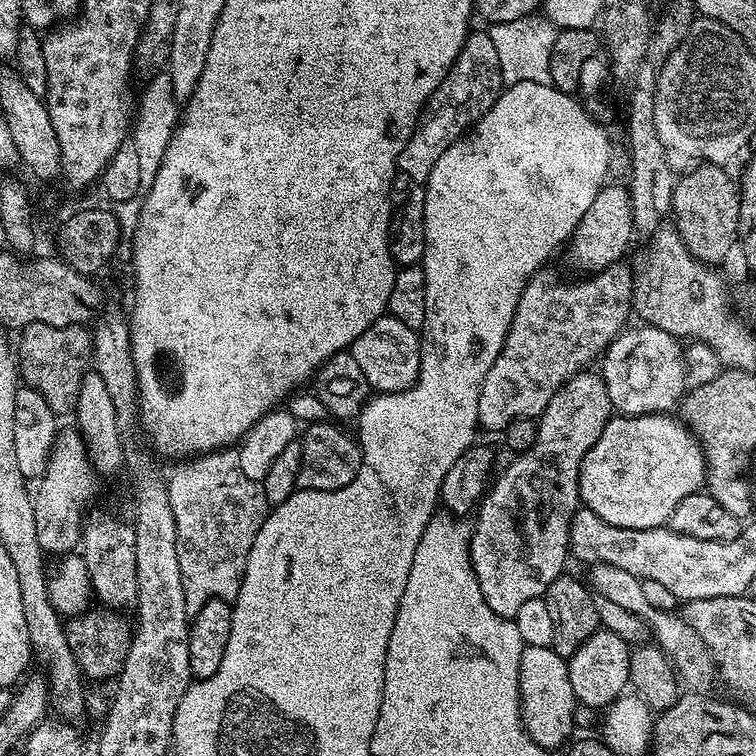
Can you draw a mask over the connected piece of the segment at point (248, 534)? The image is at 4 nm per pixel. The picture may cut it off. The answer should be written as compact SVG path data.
M235 447L203 452L200 456L184 458L172 473L167 473L170 510L174 510L174 526L178 526L178 570L182 570L182 590L186 594L186 610L194 614L211 600L236 599L246 570L246 558L254 538L267 518L270 505L264 485L259 479L242 474L240 453Z

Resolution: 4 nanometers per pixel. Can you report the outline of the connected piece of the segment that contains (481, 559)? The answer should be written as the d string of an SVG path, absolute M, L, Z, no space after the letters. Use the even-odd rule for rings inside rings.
M592 370L578 373L567 380L550 398L546 410L539 416L536 441L530 450L519 453L516 460L500 477L491 481L478 507L475 509L476 524L472 528L472 541L468 553L472 559L472 573L478 578L482 598L494 614L505 618L519 617L519 612L531 600L539 601L550 582L557 580L565 571L564 563L570 560L572 516L581 507L580 471L585 454L598 442L598 434L606 426L613 411L606 386L600 374Z

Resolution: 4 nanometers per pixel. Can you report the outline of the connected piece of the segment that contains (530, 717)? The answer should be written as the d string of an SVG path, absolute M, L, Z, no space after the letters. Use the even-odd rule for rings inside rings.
M527 645L519 664L520 712L524 729L536 745L555 750L570 734L578 701L570 684L567 661L553 649Z

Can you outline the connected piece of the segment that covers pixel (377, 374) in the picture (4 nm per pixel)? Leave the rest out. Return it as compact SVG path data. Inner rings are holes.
M390 315L378 317L366 331L354 341L350 349L352 364L368 383L369 389L377 393L401 392L418 378L420 369L420 338L417 329L398 322Z

